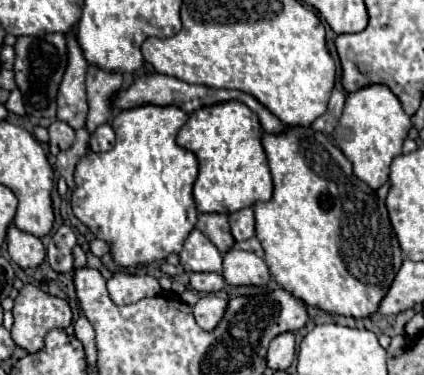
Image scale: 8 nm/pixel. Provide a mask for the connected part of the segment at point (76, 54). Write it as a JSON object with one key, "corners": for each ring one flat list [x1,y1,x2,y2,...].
{"corners":[[75,28,67,34,67,46,69,46,69,64,57,94,57,118,67,122,73,130,79,130,85,126,87,116,85,74,89,64,75,40]]}

